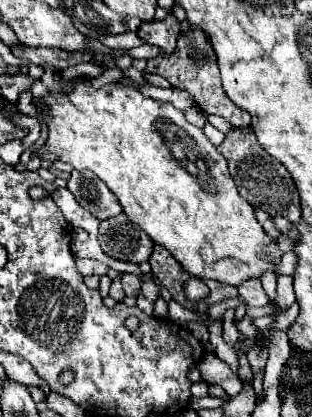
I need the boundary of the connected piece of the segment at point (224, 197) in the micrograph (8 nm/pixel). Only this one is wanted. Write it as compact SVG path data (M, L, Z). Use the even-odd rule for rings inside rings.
M80 80L70 94L62 94L60 88L58 92L50 92L44 100L48 102L46 114L42 110L38 112L48 124L48 138L36 152L52 152L76 170L92 170L110 192L114 192L122 212L148 232L154 244L164 246L188 274L230 286L260 278L264 272L276 274L282 258L276 240L264 232L254 208L238 194L224 156L220 156L200 128L186 122L184 112L176 110L170 102L144 98L136 88L106 84L94 90L88 80Z

